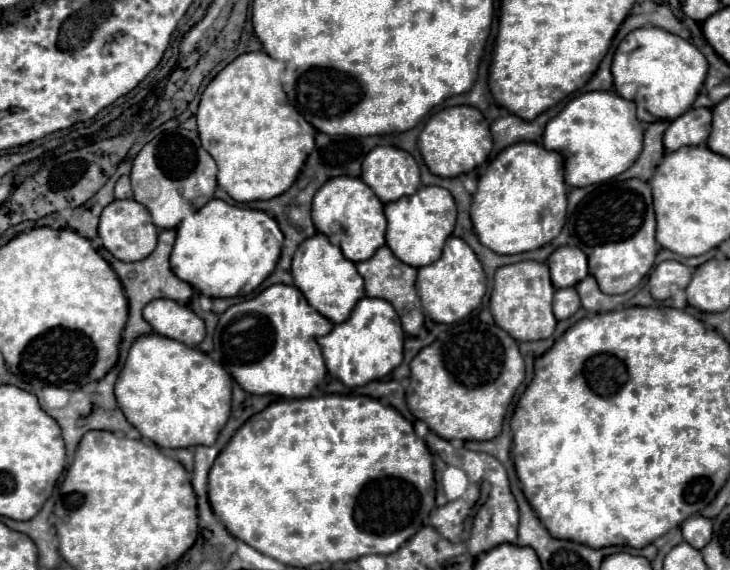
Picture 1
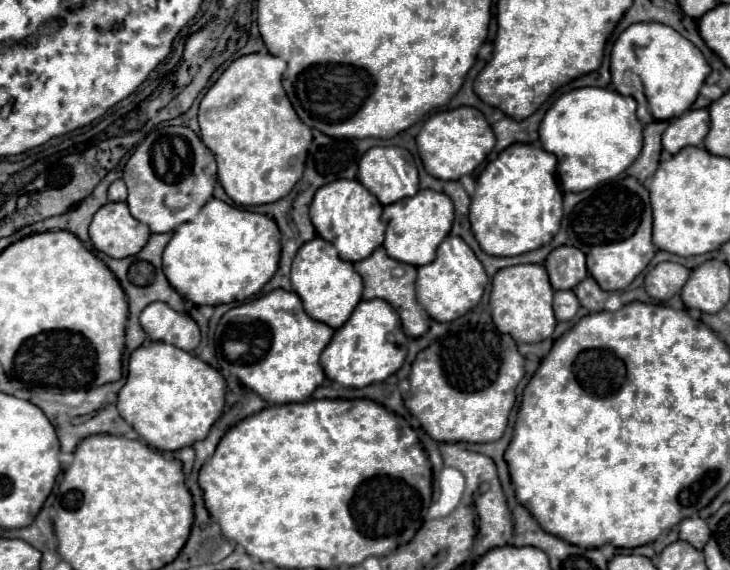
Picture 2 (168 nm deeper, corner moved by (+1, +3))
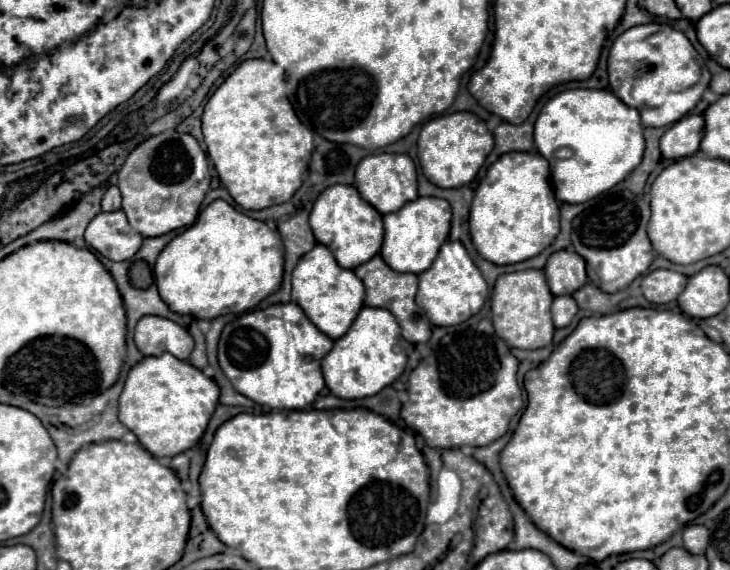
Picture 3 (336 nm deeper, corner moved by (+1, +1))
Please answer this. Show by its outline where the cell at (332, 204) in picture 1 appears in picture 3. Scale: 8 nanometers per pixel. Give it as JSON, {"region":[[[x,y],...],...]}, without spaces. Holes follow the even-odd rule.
{"region":[[[335,184],[325,188],[313,204],[309,224],[315,234],[315,240],[333,252],[341,268],[353,270],[369,262],[381,250],[381,244],[383,244],[381,214],[371,204],[365,204],[365,200],[361,200],[355,186]]]}

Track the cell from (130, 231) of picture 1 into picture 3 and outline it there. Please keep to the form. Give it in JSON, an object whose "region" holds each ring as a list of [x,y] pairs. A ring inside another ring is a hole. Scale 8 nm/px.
{"region":[[[117,210],[97,214],[85,230],[85,242],[105,258],[121,262],[137,254],[143,236],[139,232],[133,232],[129,228],[125,212]]]}

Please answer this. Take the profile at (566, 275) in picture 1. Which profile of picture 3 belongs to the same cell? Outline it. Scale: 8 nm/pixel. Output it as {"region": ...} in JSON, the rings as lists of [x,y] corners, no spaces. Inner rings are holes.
{"region":[[[559,250],[551,254],[543,272],[553,296],[573,294],[577,288],[587,284],[585,260],[581,260],[581,256],[577,256],[573,250]]]}

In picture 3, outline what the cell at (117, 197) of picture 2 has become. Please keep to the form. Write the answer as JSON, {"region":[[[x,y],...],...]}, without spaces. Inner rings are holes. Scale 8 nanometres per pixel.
{"region":[[[109,186],[107,192],[103,194],[103,200],[101,200],[101,210],[103,212],[115,212],[115,210],[121,210],[121,192],[117,186]]]}

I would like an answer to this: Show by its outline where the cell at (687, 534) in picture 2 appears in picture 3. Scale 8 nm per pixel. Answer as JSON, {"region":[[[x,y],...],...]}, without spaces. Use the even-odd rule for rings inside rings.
{"region":[[[691,524],[683,530],[683,548],[691,554],[705,554],[709,544],[709,530],[699,524]]]}

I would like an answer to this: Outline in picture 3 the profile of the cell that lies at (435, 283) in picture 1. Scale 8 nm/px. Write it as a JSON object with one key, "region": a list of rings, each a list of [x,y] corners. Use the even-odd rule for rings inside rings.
{"region":[[[447,240],[441,246],[435,262],[425,272],[419,274],[417,304],[425,310],[433,326],[455,326],[469,320],[483,308],[487,294],[489,294],[487,282],[461,242]]]}

